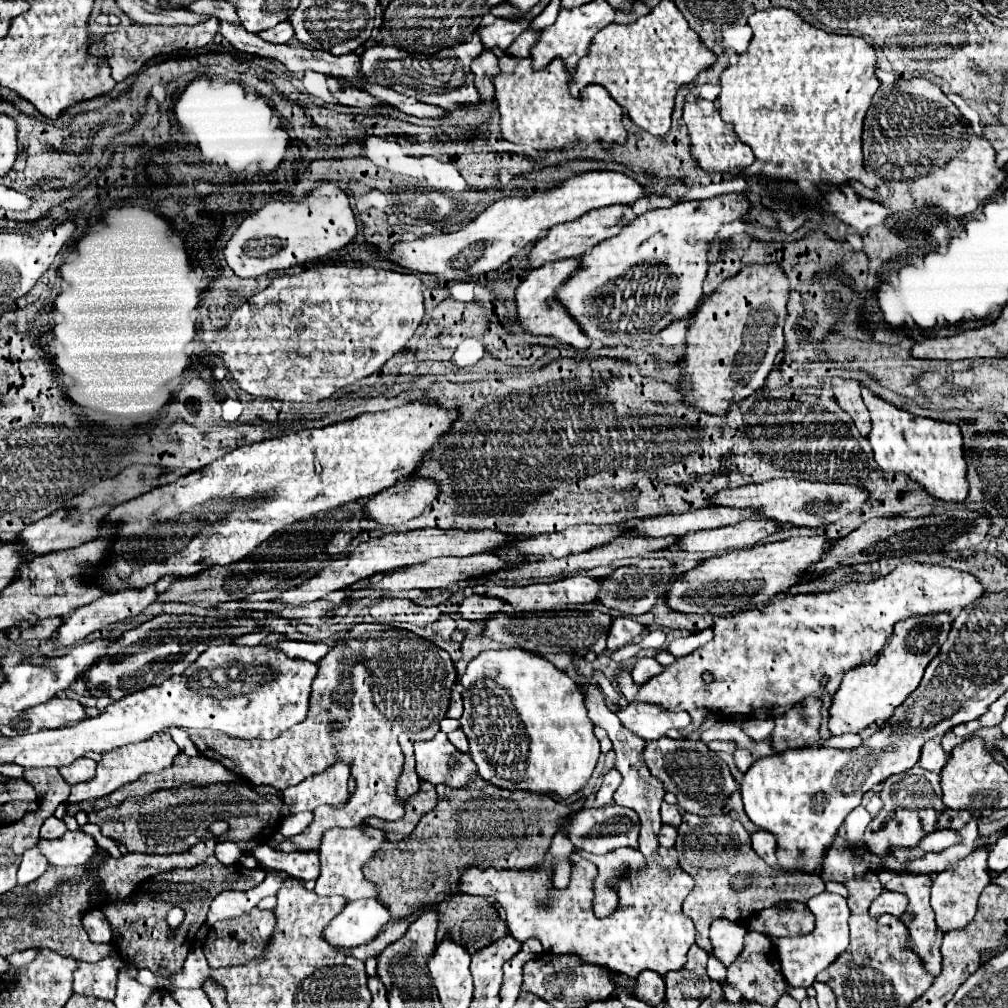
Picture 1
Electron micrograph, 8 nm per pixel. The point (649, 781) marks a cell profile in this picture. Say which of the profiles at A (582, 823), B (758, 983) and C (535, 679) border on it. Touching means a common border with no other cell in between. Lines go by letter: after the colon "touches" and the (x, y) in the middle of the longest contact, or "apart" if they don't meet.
A: touches (638, 820)
B: apart
C: touches (586, 707)

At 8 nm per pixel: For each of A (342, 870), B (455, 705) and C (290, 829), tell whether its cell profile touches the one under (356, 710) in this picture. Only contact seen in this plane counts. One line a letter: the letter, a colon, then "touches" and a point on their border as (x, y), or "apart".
A: touches (337, 827)
B: touches (448, 703)
C: touches (304, 829)

